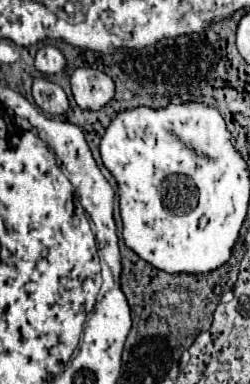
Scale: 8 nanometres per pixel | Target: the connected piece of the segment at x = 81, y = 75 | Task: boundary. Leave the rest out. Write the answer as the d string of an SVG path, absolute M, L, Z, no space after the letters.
M79 67L71 75L71 91L81 109L101 109L111 101L115 85L111 77L97 69Z

